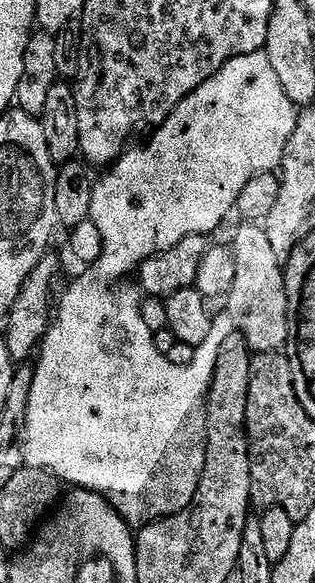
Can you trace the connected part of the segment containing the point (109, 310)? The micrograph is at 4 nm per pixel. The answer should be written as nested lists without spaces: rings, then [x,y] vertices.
[[[266,52],[243,53],[239,57],[229,59],[222,65],[208,81],[203,81],[188,95],[180,105],[165,119],[163,125],[154,130],[148,145],[143,145],[140,149],[128,148],[120,157],[115,160],[115,164],[106,170],[103,178],[94,182],[93,203],[91,204],[90,221],[97,225],[97,230],[101,233],[101,243],[103,250],[100,258],[82,270],[84,272],[68,287],[63,293],[63,298],[57,301],[57,316],[53,324],[47,330],[47,335],[43,339],[42,345],[37,350],[37,360],[33,368],[35,378],[29,391],[29,407],[27,408],[27,418],[23,428],[23,444],[21,452],[23,464],[29,469],[43,469],[51,474],[52,477],[68,486],[81,489],[91,489],[95,493],[102,493],[103,498],[121,514],[124,521],[131,527],[142,527],[152,525],[155,521],[162,521],[164,517],[172,517],[175,513],[180,513],[193,499],[193,495],[199,486],[199,476],[203,474],[205,467],[205,455],[207,454],[207,393],[211,390],[213,371],[217,367],[218,352],[221,351],[225,339],[235,333],[236,327],[233,317],[227,310],[221,309],[212,318],[211,330],[205,338],[205,342],[195,348],[193,362],[185,367],[173,366],[165,353],[157,351],[155,346],[155,334],[149,331],[149,326],[145,324],[145,319],[141,319],[141,293],[134,284],[127,281],[119,281],[122,277],[127,277],[136,272],[143,262],[150,259],[153,255],[169,251],[181,239],[189,235],[211,235],[211,232],[233,213],[237,199],[241,195],[241,190],[245,188],[245,183],[262,173],[275,173],[282,166],[283,152],[289,143],[289,139],[295,130],[297,120],[297,106],[285,95],[285,90],[277,80],[277,71],[273,71],[273,63],[269,63]]]

